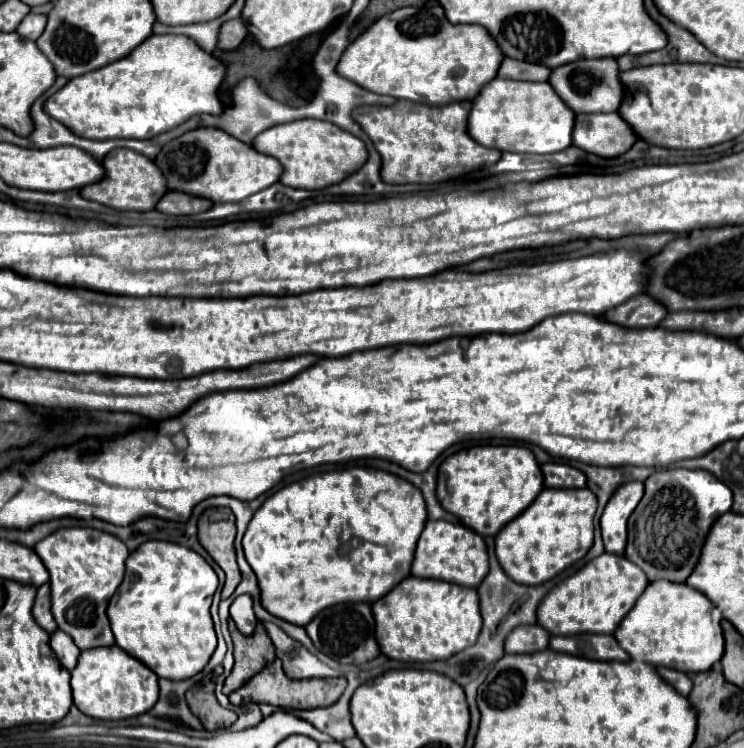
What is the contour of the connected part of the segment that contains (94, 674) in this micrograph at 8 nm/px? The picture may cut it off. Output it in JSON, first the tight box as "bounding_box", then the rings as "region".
{"bounding_box":[71,647,159,721],"region":[[[101,647],[101,649],[87,649],[81,653],[77,667],[71,671],[71,689],[73,689],[73,703],[75,707],[95,719],[117,721],[147,713],[159,697],[157,675],[125,653],[121,647]]]}

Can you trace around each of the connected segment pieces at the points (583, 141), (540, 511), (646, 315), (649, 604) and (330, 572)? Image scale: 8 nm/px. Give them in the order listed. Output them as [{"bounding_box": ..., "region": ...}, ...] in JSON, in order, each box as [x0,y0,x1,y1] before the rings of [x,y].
[{"bounding_box":[573,113,637,159],"region":[[[619,113],[579,115],[573,129],[575,147],[605,159],[623,155],[637,139],[631,125],[625,125],[625,119]]]},{"bounding_box":[495,489,597,585],"region":[[[543,489],[525,513],[497,533],[495,553],[501,567],[521,585],[541,585],[553,579],[591,549],[595,511],[597,497],[589,489]]]},{"bounding_box":[601,293,667,329],"region":[[[639,293],[631,297],[629,301],[605,311],[601,317],[605,321],[611,321],[615,325],[623,325],[627,329],[647,329],[647,327],[657,327],[661,319],[667,315],[663,305],[657,305],[649,295]]]},{"bounding_box":[613,581,723,673],"region":[[[653,581],[613,635],[635,661],[697,673],[711,669],[723,657],[721,619],[721,613],[701,591],[673,581]]]},{"bounding_box":[243,467,425,627],"region":[[[351,467],[313,475],[273,493],[253,515],[243,537],[243,549],[247,563],[257,575],[263,607],[273,617],[305,627],[327,607],[339,603],[375,603],[407,579],[425,523],[425,499],[415,485],[387,471]]]}]

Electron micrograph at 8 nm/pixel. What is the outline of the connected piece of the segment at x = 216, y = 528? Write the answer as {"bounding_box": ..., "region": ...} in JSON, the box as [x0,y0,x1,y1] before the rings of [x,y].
{"bounding_box":[199,509,241,599],"region":[[[207,509],[199,519],[199,543],[225,571],[225,585],[221,597],[227,599],[239,585],[241,573],[235,561],[235,517],[229,509]]]}

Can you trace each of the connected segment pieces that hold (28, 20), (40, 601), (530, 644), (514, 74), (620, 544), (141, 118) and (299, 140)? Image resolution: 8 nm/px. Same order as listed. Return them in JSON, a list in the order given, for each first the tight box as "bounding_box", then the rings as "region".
[{"bounding_box":[17,13,47,39],"region":[[[29,13],[29,17],[25,17],[25,21],[21,21],[21,25],[17,27],[17,33],[25,39],[39,39],[41,33],[45,31],[47,25],[47,15],[41,13]]]},{"bounding_box":[31,585,57,633],"region":[[[47,585],[37,587],[37,595],[35,595],[35,603],[33,603],[33,609],[31,611],[33,611],[35,621],[47,633],[53,633],[57,629],[57,623],[53,621],[53,615],[51,615],[51,609],[49,609],[49,587]]]},{"bounding_box":[505,625,549,653],"region":[[[541,625],[517,627],[505,641],[505,653],[535,653],[549,647],[549,631]]]},{"bounding_box":[499,59,551,81],"region":[[[503,59],[499,67],[499,77],[503,79],[519,79],[519,81],[547,81],[551,69],[545,65],[533,65],[517,59]]]},{"bounding_box":[601,481,643,555],"region":[[[631,481],[625,483],[613,493],[609,499],[609,505],[605,507],[605,513],[601,517],[601,533],[605,551],[623,555],[625,553],[625,541],[627,541],[627,519],[637,507],[637,503],[643,497],[643,483]]]},{"bounding_box":[45,35,227,139],"region":[[[151,35],[127,57],[109,63],[97,71],[89,71],[77,79],[71,79],[45,103],[51,117],[57,117],[63,125],[69,125],[73,133],[87,139],[151,139],[175,129],[193,115],[217,115],[223,113],[219,99],[219,87],[225,79],[227,67],[223,61],[205,53],[187,35]]]},{"bounding_box":[253,119,367,189],"region":[[[299,119],[275,125],[265,133],[259,133],[253,141],[253,147],[261,153],[275,155],[285,167],[281,183],[297,189],[325,189],[343,181],[367,161],[367,147],[359,137],[339,129],[333,123],[315,119]]]}]

